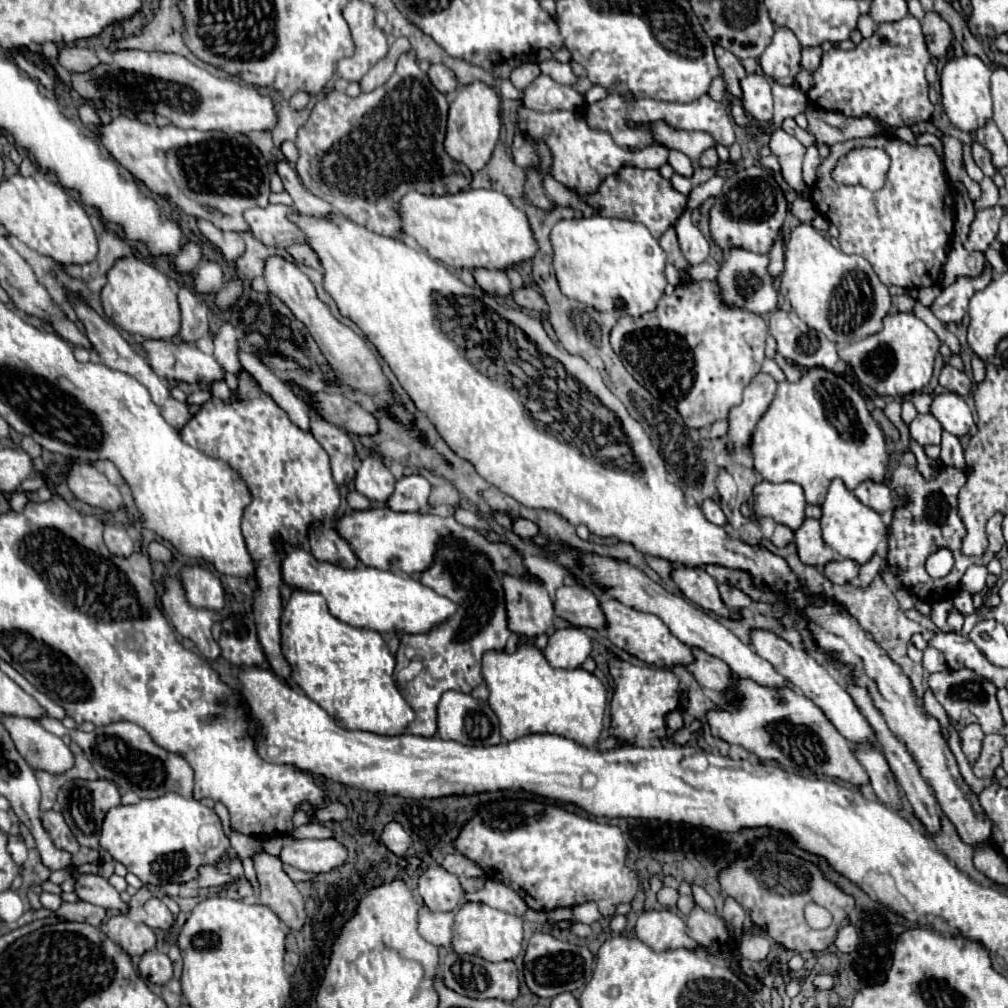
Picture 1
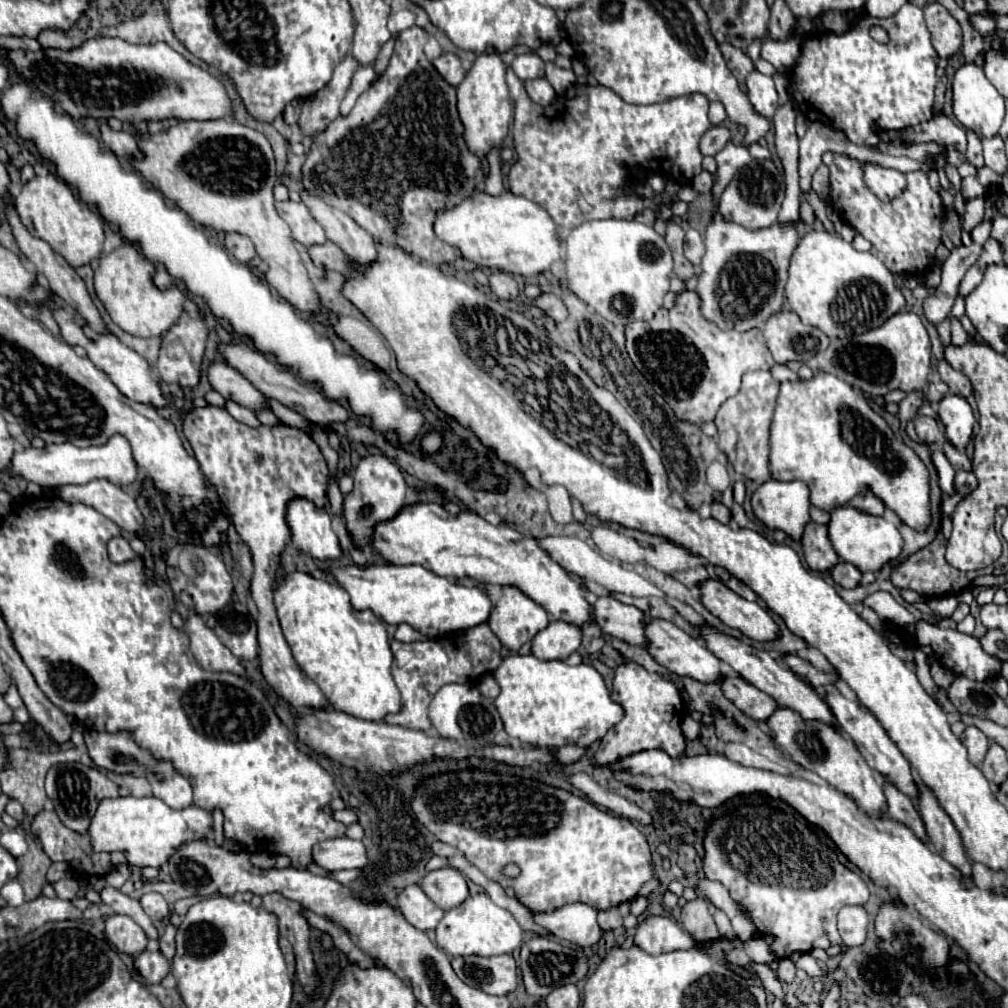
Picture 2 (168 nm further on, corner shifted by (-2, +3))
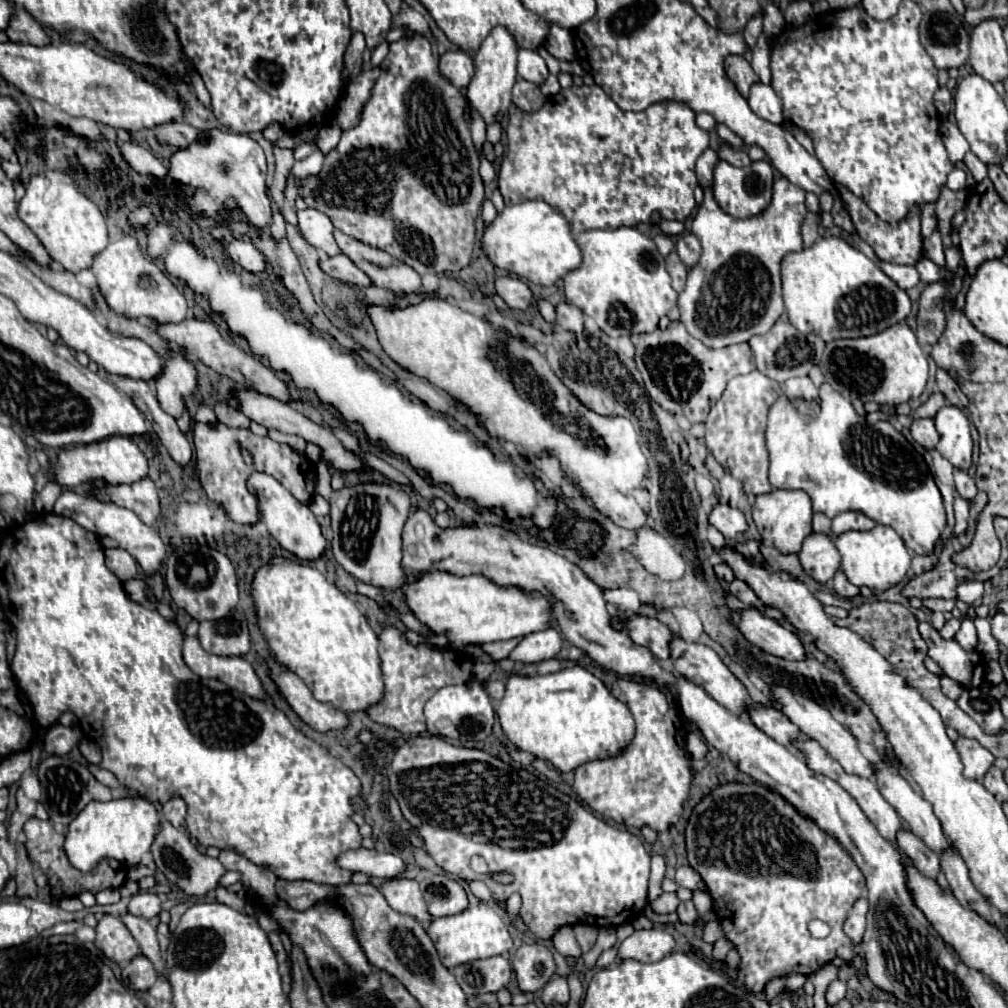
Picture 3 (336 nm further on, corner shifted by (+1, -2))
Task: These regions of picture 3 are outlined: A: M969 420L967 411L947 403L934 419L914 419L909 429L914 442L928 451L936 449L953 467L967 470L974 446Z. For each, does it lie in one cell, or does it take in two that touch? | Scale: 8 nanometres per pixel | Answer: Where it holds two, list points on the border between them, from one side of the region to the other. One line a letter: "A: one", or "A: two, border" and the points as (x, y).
A: two, border (934, 419), (934, 428), (939, 436), (936, 448)

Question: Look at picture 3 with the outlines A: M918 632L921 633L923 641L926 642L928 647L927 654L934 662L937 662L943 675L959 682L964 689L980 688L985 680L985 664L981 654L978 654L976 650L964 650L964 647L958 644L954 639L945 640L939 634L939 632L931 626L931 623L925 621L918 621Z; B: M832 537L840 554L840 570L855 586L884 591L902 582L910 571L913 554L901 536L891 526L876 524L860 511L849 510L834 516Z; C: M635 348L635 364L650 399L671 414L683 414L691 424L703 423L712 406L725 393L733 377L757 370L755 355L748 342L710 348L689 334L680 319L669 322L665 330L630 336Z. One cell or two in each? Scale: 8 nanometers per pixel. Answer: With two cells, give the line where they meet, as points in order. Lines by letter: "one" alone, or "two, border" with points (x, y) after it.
A: one
B: two, border (877, 525), (869, 529), (846, 529), (833, 538)
C: one

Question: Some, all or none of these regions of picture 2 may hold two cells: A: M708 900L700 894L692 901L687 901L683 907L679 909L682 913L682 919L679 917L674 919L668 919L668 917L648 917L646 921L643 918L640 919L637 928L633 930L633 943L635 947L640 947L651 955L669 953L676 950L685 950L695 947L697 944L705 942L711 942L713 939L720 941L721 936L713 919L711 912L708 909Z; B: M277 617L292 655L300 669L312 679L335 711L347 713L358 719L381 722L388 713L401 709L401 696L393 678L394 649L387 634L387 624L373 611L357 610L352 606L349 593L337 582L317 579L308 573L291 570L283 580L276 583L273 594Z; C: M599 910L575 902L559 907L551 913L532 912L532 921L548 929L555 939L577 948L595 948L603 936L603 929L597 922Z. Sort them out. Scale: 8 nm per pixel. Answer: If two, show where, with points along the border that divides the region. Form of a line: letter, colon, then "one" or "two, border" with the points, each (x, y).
A: two, border (679, 920), (680, 925), (697, 943)
B: one
C: one

